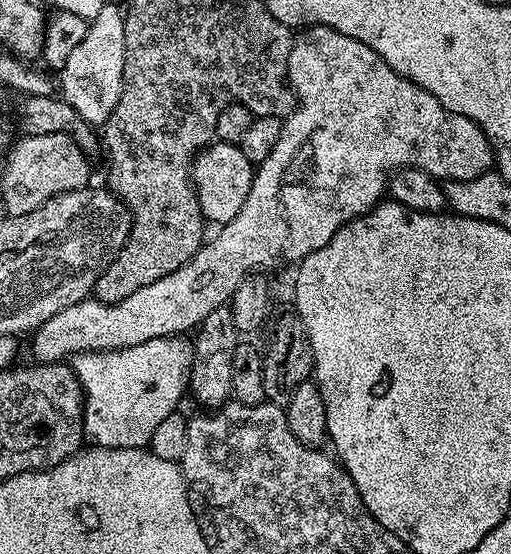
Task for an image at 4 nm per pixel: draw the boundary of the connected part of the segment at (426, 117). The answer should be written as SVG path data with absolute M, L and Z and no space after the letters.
M312 25L293 39L289 57L289 84L297 96L297 107L281 123L279 144L271 156L256 167L251 192L235 220L224 223L217 238L210 237L201 251L183 268L175 268L163 280L131 292L127 300L99 302L86 300L55 312L32 335L33 354L38 363L65 362L74 354L94 350L122 350L156 338L185 336L196 331L215 308L232 299L235 288L249 274L270 272L284 262L300 263L311 252L323 248L351 219L372 210L386 197L390 175L405 167L419 169L436 180L471 180L494 169L495 159L489 138L467 116L453 114L431 92L399 76L367 44L343 36L331 26Z

